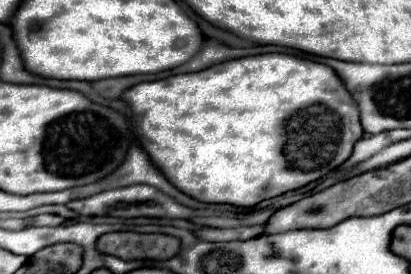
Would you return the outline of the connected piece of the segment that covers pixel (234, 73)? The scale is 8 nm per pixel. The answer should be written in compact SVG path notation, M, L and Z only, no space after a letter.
M288 53L242 57L198 73L138 83L122 97L132 107L134 133L152 161L172 185L204 203L254 207L264 199L304 187L340 167L364 135L360 109L336 71L328 65Z

